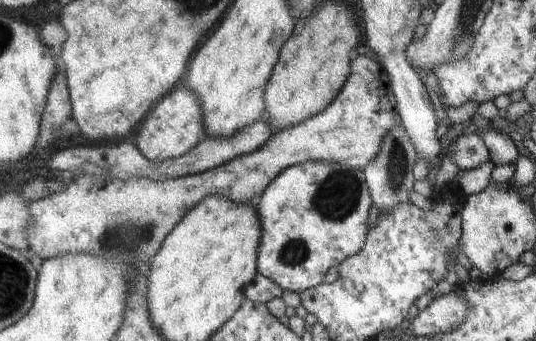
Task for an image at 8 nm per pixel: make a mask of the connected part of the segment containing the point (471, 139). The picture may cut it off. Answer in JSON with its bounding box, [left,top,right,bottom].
[448,132,490,175]

